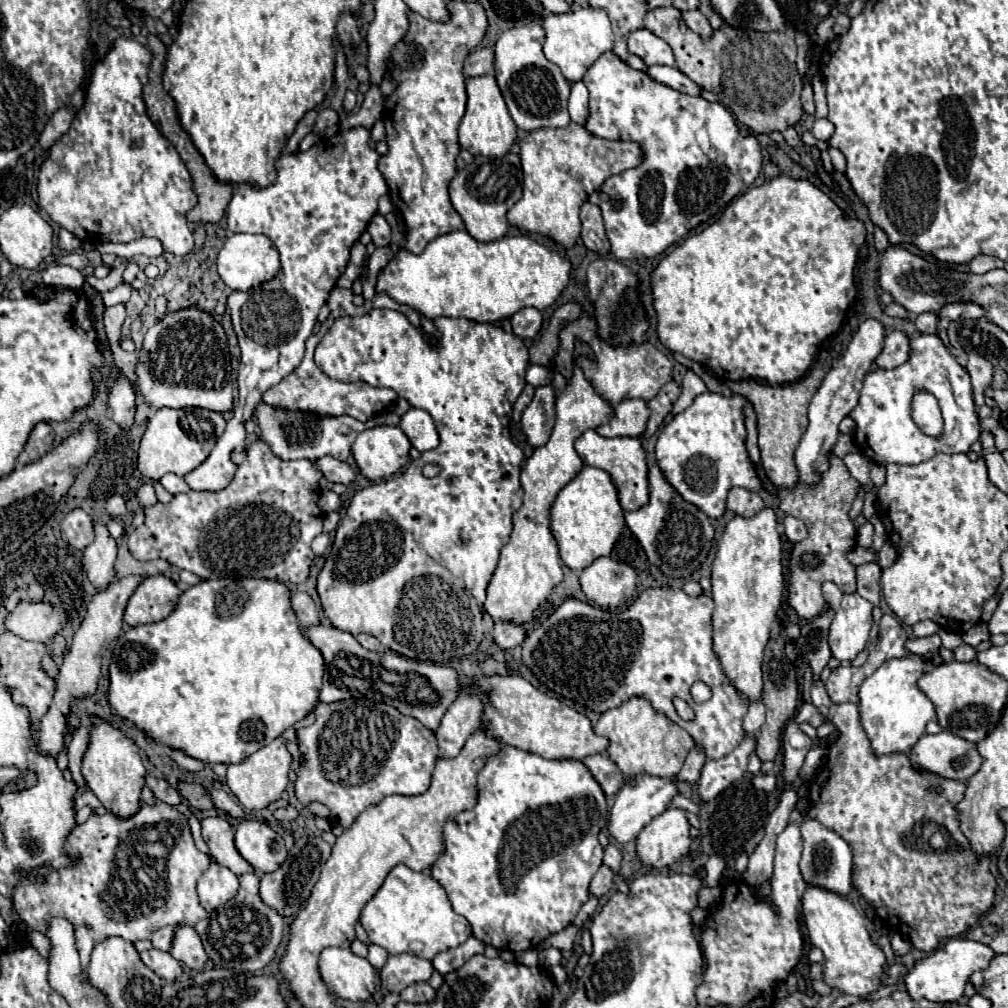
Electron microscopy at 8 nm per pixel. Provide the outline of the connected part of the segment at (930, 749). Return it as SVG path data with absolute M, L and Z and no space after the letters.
M953 732L925 734L909 754L915 768L935 772L943 778L969 780L983 764L977 744L955 736Z

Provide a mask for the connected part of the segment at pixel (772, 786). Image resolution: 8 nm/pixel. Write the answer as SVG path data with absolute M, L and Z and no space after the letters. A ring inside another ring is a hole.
M758 774L752 779L752 784L757 790L770 793L777 788L777 778L769 774Z

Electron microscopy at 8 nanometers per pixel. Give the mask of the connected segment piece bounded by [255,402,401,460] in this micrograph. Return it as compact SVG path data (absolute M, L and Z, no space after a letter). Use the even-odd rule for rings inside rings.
M265 402L257 404L255 418L259 424L261 436L267 440L271 450L285 460L299 460L299 458L317 460L319 456L333 456L337 460L347 460L351 456L351 446L357 434L379 424L397 426L401 422L401 418L393 412L379 418L371 418L367 422L359 422L351 416L315 416L315 412L283 412L283 408L275 408Z

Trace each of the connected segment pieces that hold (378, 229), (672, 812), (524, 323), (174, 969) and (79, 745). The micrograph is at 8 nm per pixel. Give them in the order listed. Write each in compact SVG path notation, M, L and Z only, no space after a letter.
M376 214L368 225L367 230L376 247L390 244L391 228L383 215Z
M669 808L655 816L637 836L637 860L649 870L667 868L681 860L691 846L689 820L683 808Z
M525 308L525 310L519 310L511 318L511 324L513 324L515 336L519 336L519 338L535 338L539 334L539 330L541 330L543 314L537 308Z
M157 948L141 952L141 960L145 962L145 966L149 966L163 980L177 980L183 974L181 962L175 960L169 952L163 952Z
M81 726L77 730L71 732L71 744L69 744L69 770L71 770L71 776L73 780L77 782L79 786L79 794L83 792L85 788L85 780L81 776L81 760L83 760L83 752L87 748L87 742L89 742L89 726Z

